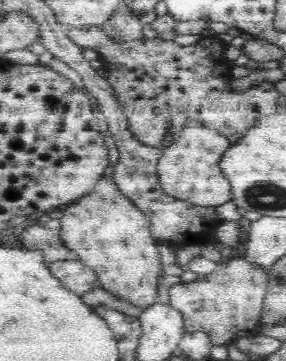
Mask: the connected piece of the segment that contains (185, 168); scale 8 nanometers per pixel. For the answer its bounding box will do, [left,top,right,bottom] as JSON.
[156,116,231,206]

